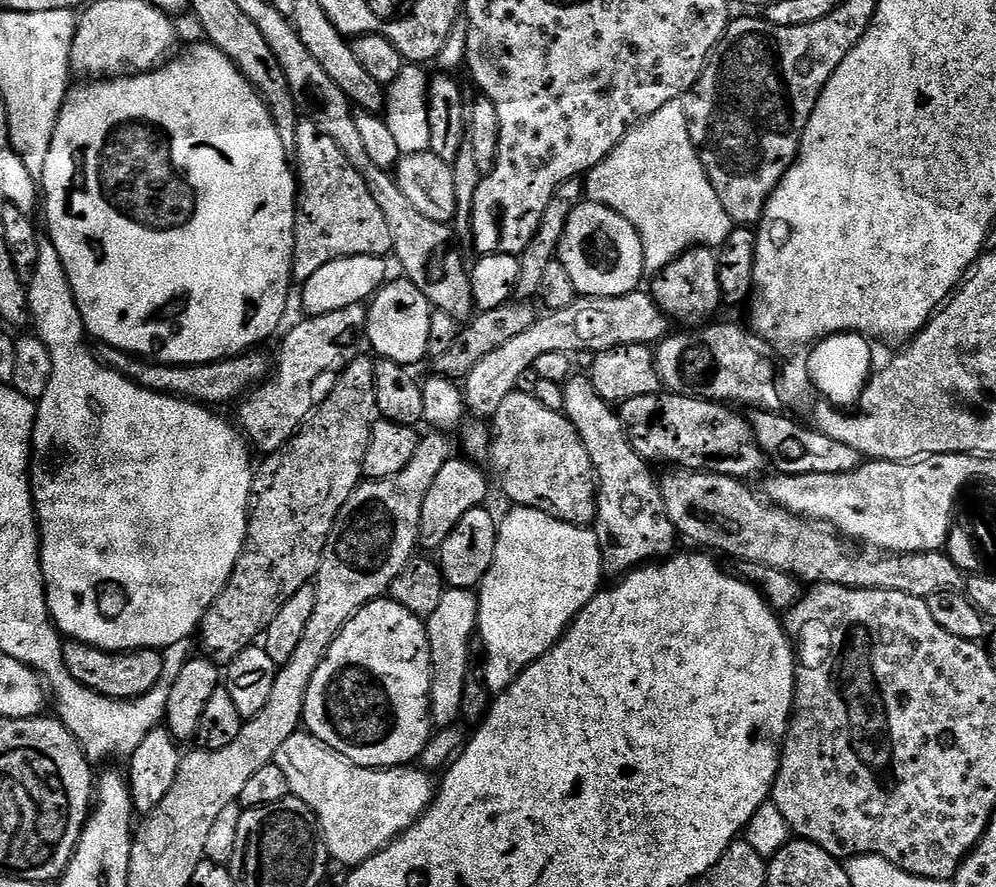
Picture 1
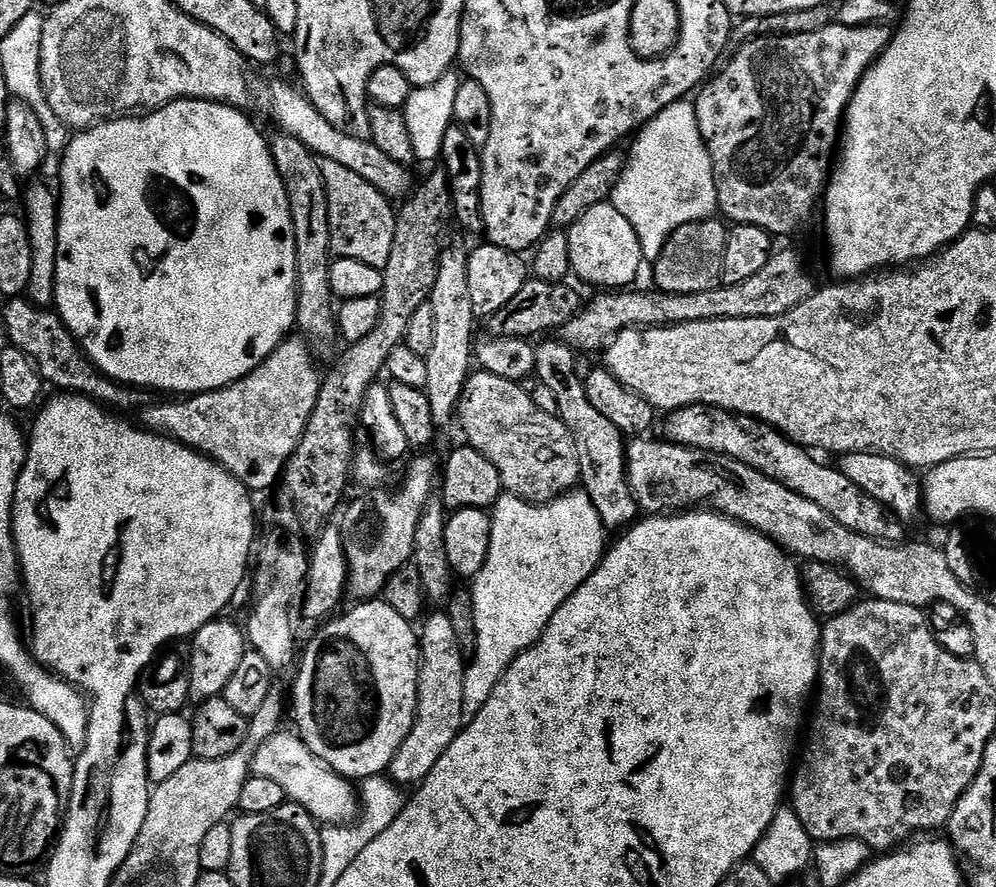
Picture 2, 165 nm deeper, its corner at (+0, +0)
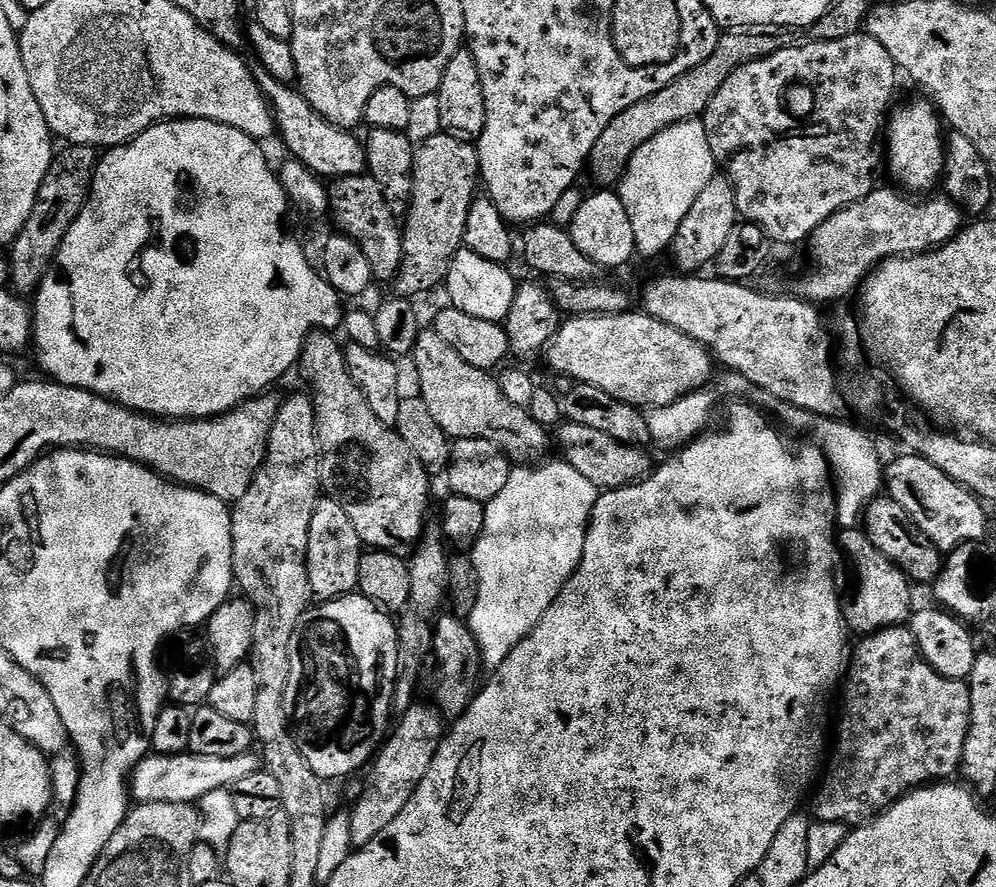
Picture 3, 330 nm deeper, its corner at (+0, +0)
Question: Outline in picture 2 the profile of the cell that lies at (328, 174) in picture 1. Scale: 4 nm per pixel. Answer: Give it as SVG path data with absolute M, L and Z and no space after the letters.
M319 158L319 162L330 210L333 257L366 262L366 266L383 270L386 262L390 262L390 250L394 250L396 212L393 201L370 186L366 178L358 178L358 174L346 170L346 166L330 162L330 158Z

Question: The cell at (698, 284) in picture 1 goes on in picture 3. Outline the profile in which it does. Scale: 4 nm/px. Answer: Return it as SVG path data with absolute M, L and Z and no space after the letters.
M717 174L706 182L706 186L698 194L694 206L682 218L682 226L678 226L678 234L674 234L674 242L670 249L670 257L684 274L696 274L704 267L715 265L722 245L728 241L730 230L738 223L734 188L727 176Z

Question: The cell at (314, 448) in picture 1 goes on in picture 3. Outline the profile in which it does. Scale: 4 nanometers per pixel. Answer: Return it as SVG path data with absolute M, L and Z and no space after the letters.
M440 131L434 138L415 145L412 167L412 200L408 203L408 215L402 220L402 262L394 281L395 295L400 298L416 298L419 292L428 292L448 279L450 262L454 254L464 247L466 218L473 200L481 187L480 154L476 144L450 138Z

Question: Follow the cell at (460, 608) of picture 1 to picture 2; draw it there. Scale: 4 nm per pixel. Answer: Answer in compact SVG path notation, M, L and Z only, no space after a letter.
M440 610L430 616L418 628L420 677L414 726L410 734L406 734L406 742L398 746L398 754L394 754L390 769L391 779L400 786L405 786L404 784L416 786L424 781L430 770L438 766L438 758L446 754L450 742L454 742L454 738L466 723L462 710L462 682L466 654L460 649L460 643L454 634L447 611Z

